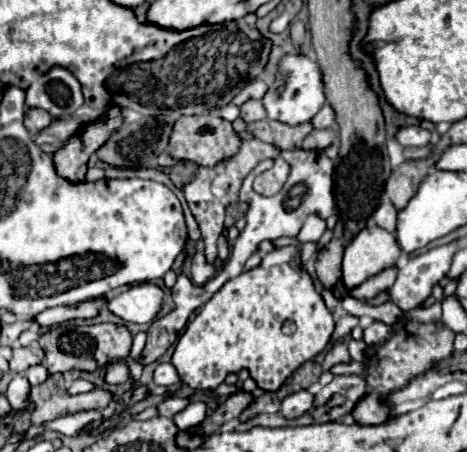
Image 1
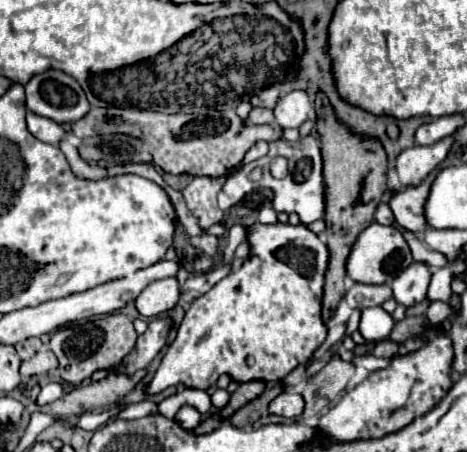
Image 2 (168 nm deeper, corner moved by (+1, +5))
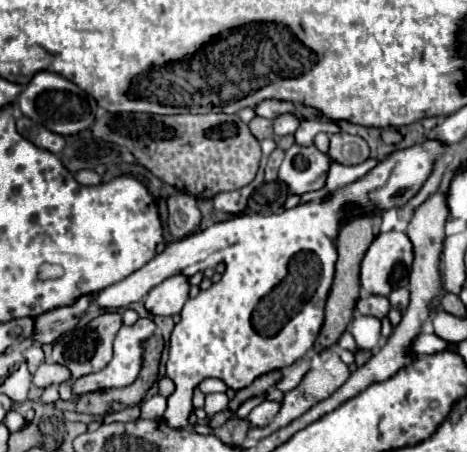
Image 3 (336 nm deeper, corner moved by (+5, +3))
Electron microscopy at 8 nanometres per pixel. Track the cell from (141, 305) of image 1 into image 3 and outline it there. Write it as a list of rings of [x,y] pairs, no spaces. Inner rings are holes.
[[[168,277],[160,285],[156,285],[144,299],[144,307],[152,315],[176,315],[184,307],[188,299],[188,279],[186,277]]]

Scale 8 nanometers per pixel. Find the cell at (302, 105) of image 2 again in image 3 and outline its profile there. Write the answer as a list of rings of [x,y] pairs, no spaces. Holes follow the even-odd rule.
[[[282,113],[274,119],[274,133],[288,135],[288,133],[294,133],[298,125],[300,125],[300,117],[296,113]]]

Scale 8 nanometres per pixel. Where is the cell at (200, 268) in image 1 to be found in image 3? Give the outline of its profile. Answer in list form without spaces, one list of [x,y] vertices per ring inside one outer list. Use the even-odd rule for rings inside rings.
[[[176,193],[168,197],[168,227],[176,239],[184,239],[198,231],[202,215],[196,207],[196,199],[188,193]]]

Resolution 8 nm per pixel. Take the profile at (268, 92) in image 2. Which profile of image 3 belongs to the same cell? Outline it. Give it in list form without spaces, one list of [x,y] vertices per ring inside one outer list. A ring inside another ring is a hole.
[[[266,99],[256,105],[256,115],[266,117],[266,119],[276,119],[280,113],[298,113],[296,107],[290,101],[278,101],[278,99]]]

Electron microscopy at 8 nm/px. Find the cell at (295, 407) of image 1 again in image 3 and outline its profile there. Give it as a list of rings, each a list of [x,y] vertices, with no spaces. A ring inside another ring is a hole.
[[[264,401],[264,403],[260,403],[258,407],[254,407],[250,411],[248,421],[254,427],[264,427],[278,415],[278,411],[280,411],[280,403],[278,401]]]

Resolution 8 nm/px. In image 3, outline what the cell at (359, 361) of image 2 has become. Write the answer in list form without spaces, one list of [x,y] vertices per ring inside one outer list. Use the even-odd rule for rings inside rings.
[[[434,312],[428,317],[422,326],[422,331],[420,331],[420,337],[416,337],[412,341],[412,347],[410,347],[410,353],[414,357],[418,355],[426,355],[426,353],[438,353],[438,351],[444,351],[448,347],[448,343],[440,337],[434,335],[432,317]]]

